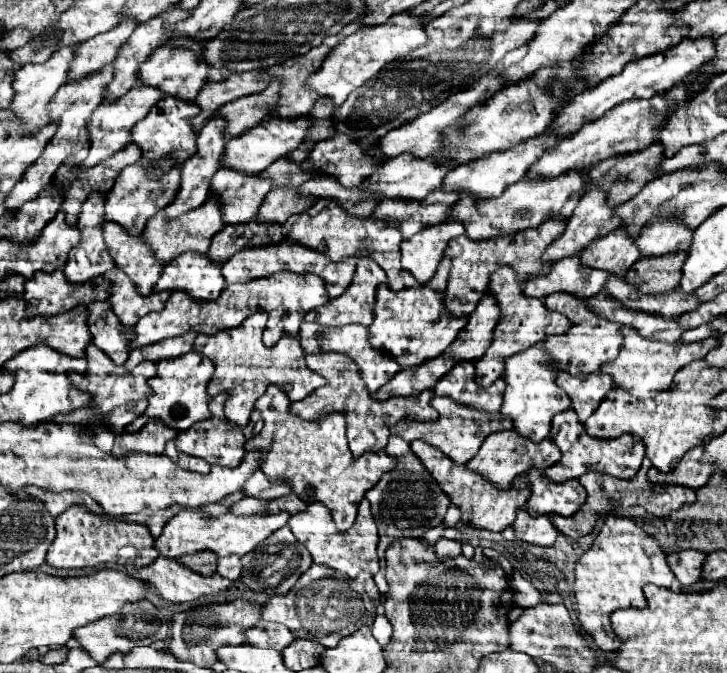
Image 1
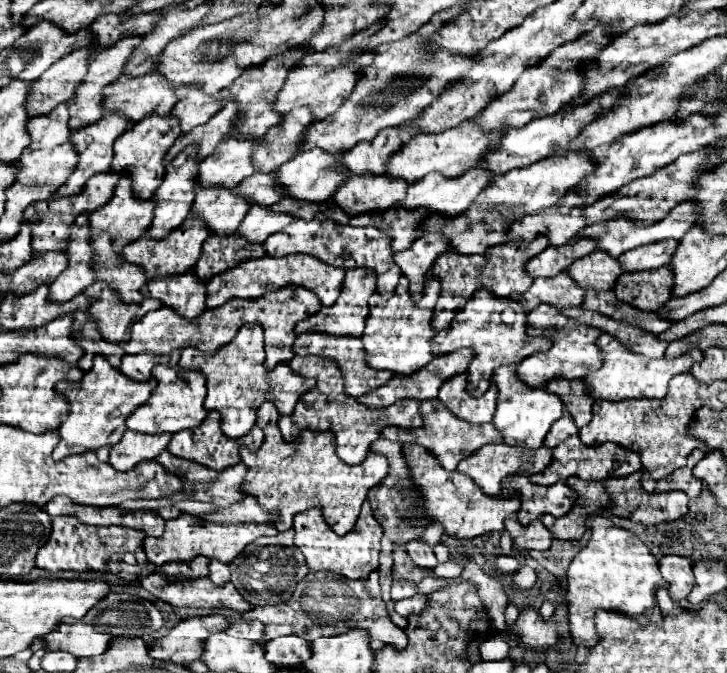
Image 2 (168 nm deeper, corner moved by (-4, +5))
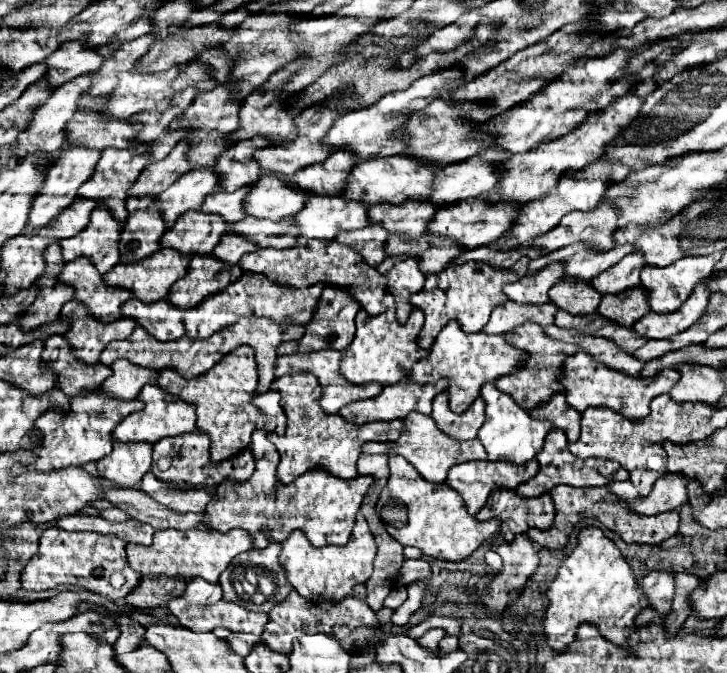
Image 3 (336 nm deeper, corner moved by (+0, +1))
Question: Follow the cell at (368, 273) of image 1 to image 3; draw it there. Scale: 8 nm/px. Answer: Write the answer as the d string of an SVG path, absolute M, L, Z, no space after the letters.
M327 285L323 289L317 311L315 311L311 323L307 325L303 339L297 341L297 347L279 347L277 353L283 355L283 353L309 353L309 351L319 351L319 349L339 349L339 351L347 349L347 345L351 343L351 337L355 335L357 311L359 311L359 305L355 305L355 301L351 301L351 295L347 293L347 289L331 289L331 285Z

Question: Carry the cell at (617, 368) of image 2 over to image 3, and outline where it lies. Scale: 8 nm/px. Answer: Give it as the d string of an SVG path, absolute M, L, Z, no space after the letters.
M583 351L567 357L563 367L565 367L565 377L561 383L565 387L567 403L573 409L583 413L587 407L609 407L629 419L647 417L651 411L649 403L657 395L669 393L671 387L675 385L675 381L679 381L679 371L675 371L675 369L663 369L651 379L631 377L631 375L619 373L615 369L607 369L607 365L599 365L599 361L595 361L595 357L591 357L589 353L583 353Z

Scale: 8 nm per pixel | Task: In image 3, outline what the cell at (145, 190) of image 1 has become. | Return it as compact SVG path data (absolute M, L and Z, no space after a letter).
M99 205L97 211L93 211L91 215L89 225L81 233L59 241L63 247L63 259L73 261L85 255L95 263L99 273L105 275L113 265L121 261L119 253L121 233L123 221L115 219L105 205Z

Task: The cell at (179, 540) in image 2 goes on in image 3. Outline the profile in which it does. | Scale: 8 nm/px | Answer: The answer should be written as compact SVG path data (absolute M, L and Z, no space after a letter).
M161 529L153 537L151 547L143 545L127 545L127 561L129 565L145 575L169 575L169 577L203 577L211 583L219 581L221 571L227 569L231 559L243 551L253 549L251 535L243 529L231 529L227 533L211 533L211 531L177 531L177 529Z

